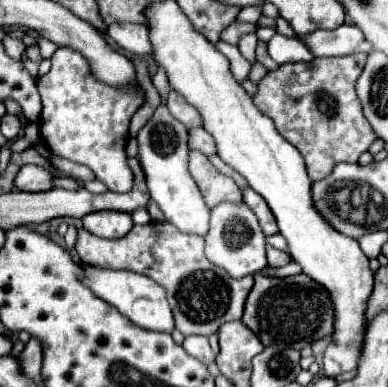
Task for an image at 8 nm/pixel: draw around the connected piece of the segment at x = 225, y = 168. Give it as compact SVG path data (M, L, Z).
M216 155L216 157L210 157L210 161L214 163L214 167L216 167L220 173L224 173L224 175L232 177L232 179L234 179L234 181L236 181L236 183L242 187L242 189L246 187L246 179L244 179L244 177L242 177L242 175L240 175L236 169L232 169L230 165L226 165L226 163L224 163L224 161L222 161L218 155Z

